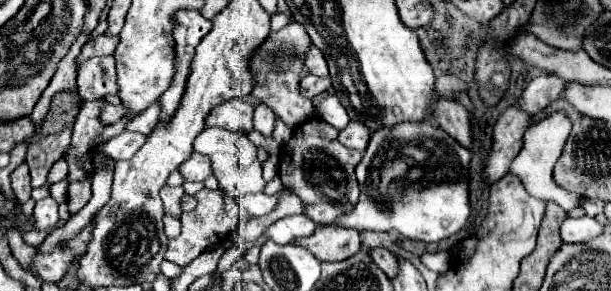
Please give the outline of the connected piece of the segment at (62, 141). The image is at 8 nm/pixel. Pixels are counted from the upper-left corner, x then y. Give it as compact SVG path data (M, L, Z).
M68 125L60 133L54 133L48 137L38 137L30 145L28 155L26 155L26 163L30 165L34 189L44 187L48 183L48 171L64 155L64 149L70 145L70 133L72 133L72 125Z

